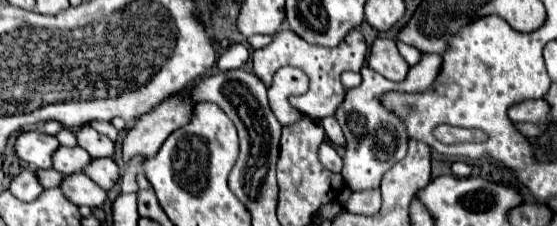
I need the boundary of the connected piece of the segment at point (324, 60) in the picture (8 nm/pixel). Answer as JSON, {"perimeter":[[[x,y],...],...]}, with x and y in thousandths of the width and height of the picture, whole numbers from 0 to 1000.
{"perimeter":[[[510,128],[510,137],[492,155],[485,199],[478,199],[470,217],[460,217],[452,235],[452,279],[456,279],[456,323],[467,341],[467,358],[474,376],[488,376],[488,332],[503,296],[510,296],[510,288],[539,296],[557,350],[557,394],[546,420],[521,429],[521,456],[539,500],[575,535],[578,518],[600,509],[603,473],[610,465],[610,438],[618,438],[618,420],[621,420],[621,394],[610,367],[614,314],[646,314],[654,296],[657,243],[661,243],[661,199],[657,199],[657,181],[654,181],[654,164],[650,164],[650,146],[643,128],[628,137],[625,173],[618,173],[618,190],[610,190],[610,208],[600,208],[600,217],[546,190],[546,173],[539,173],[535,155],[524,155],[524,137]]]}

